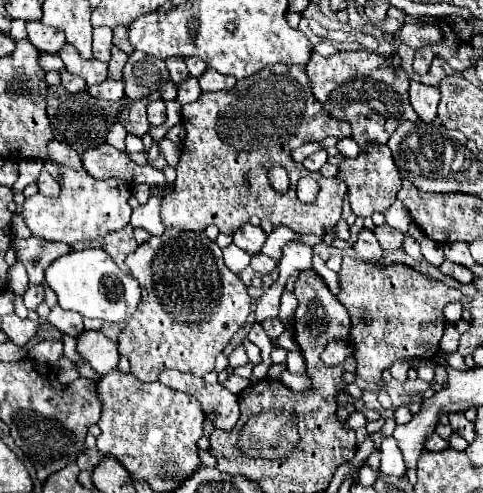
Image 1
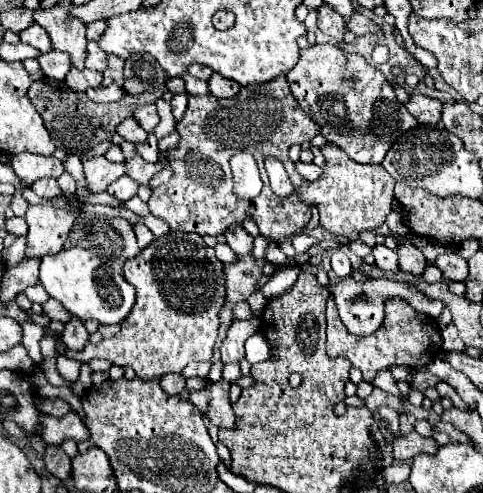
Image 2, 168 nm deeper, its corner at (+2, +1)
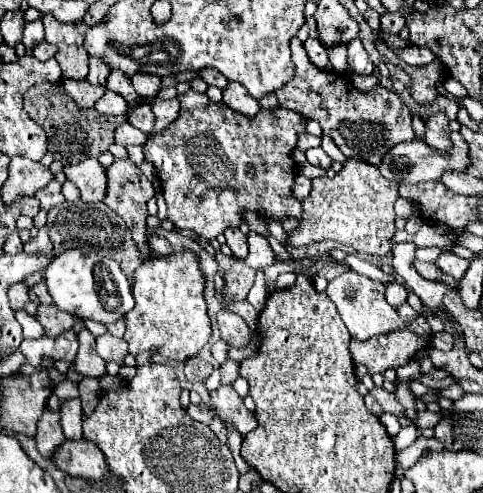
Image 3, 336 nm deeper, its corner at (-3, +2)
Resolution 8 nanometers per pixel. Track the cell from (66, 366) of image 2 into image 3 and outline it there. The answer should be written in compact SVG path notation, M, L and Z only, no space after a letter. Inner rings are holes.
M79 398L67 400L61 404L61 426L63 426L65 438L69 438L69 440L81 440L83 438L81 420L83 420L83 412L81 412Z

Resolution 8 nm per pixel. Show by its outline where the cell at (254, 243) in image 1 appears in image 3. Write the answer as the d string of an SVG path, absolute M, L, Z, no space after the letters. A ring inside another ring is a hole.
M239 228L225 230L225 238L227 238L227 246L231 248L231 252L233 252L235 258L247 258L247 254L249 254L247 236Z

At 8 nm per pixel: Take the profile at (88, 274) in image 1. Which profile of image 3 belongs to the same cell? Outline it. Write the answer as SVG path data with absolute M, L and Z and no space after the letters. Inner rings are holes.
M77 248L55 256L45 268L45 284L55 300L55 306L81 320L113 324L133 308L133 294L127 276L121 272L117 262L95 252L83 252Z

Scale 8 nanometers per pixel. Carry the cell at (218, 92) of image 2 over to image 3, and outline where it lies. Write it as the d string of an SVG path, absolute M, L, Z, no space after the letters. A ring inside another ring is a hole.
M229 82L229 86L223 90L223 102L231 110L235 110L247 118L253 118L261 110L259 102L239 82Z

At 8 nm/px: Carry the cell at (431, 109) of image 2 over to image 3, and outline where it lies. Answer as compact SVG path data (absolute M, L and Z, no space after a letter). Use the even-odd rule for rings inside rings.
M443 112L431 116L427 122L425 122L425 138L429 142L429 146L441 150L441 152L447 152L449 146L453 146L453 142L449 142L449 134L451 134L451 128L449 128L449 120L445 118Z

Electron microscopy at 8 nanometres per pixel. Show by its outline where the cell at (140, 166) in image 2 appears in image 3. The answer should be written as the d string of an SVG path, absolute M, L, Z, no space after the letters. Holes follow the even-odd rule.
M115 160L107 170L107 194L105 194L105 204L109 208L113 208L123 220L125 224L131 228L131 238L137 244L141 258L151 258L153 250L149 246L149 230L147 230L147 200L155 196L155 190L151 186L151 182L141 174L141 170L129 160Z

